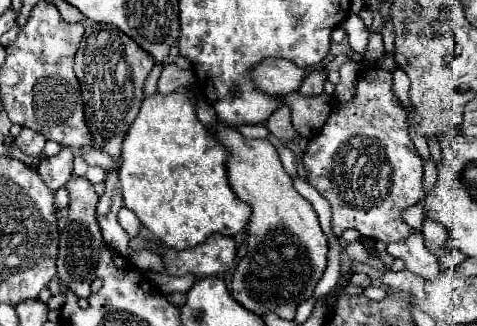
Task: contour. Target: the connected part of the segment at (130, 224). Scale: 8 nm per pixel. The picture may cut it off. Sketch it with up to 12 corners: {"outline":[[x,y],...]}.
{"outline":[[126,206],[118,212],[120,226],[136,236],[140,232],[140,220]]}

